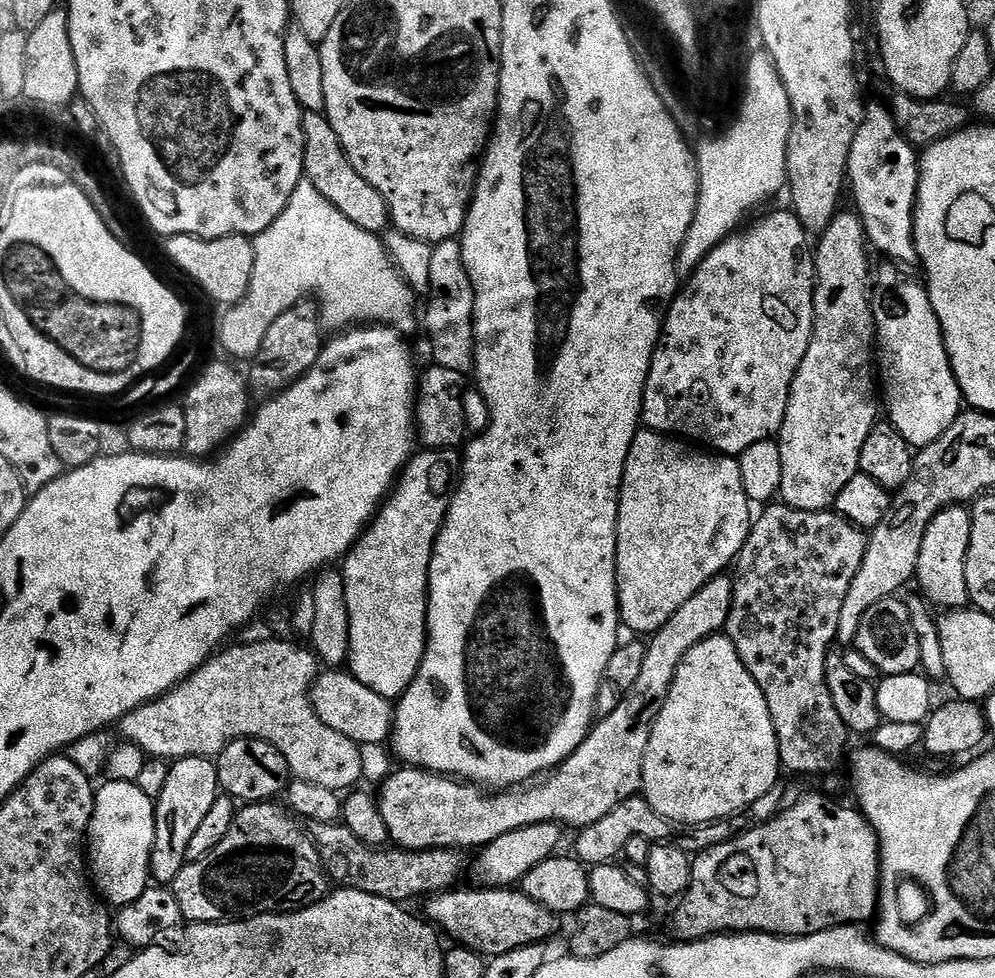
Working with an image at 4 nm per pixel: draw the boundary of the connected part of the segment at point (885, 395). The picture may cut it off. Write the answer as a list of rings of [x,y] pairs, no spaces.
[[[885,262],[874,272],[874,283],[870,289],[872,297],[872,321],[876,323],[875,343],[878,345],[878,376],[882,381],[882,408],[888,411],[887,419],[902,438],[913,449],[925,448],[930,442],[942,438],[946,430],[961,414],[962,397],[948,351],[944,345],[944,335],[934,314],[934,306],[928,297],[927,287],[919,279],[907,276],[903,267]]]

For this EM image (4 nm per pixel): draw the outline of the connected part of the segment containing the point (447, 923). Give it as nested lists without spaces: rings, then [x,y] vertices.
[[[476,886],[471,892],[464,887],[429,895],[423,901],[427,923],[439,929],[445,937],[448,935],[461,948],[474,950],[485,958],[501,956],[522,946],[541,944],[558,928],[557,913],[531,900],[523,890]]]

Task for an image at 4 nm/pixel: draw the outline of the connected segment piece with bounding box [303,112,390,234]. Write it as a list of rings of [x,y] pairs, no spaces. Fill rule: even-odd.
[[[307,112],[303,120],[303,164],[305,177],[314,185],[315,189],[334,207],[350,218],[355,225],[360,226],[367,232],[383,233],[389,227],[390,217],[388,207],[366,181],[352,166],[341,149],[338,136],[330,126],[328,117],[323,113]]]

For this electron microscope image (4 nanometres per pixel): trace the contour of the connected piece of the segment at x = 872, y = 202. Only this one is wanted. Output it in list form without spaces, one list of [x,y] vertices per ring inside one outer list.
[[[869,103],[858,130],[854,134],[854,146],[850,146],[848,159],[847,183],[850,185],[850,196],[856,199],[854,211],[864,223],[868,234],[868,243],[873,249],[878,248],[891,261],[900,266],[916,264],[918,255],[914,240],[914,218],[916,217],[916,194],[920,181],[920,156],[917,149],[900,133],[900,127],[892,117],[891,111],[880,104]]]

